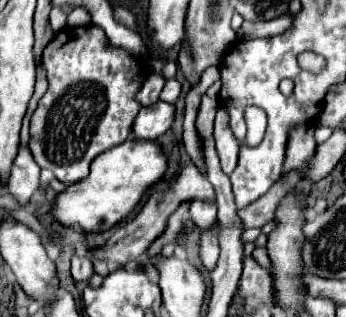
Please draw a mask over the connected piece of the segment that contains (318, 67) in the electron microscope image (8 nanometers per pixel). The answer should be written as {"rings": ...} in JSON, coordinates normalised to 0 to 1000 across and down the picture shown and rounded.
{"rings":[[[882,161],[861,174],[861,199],[870,218],[908,233],[922,233],[942,205],[939,186],[902,161]]]}

